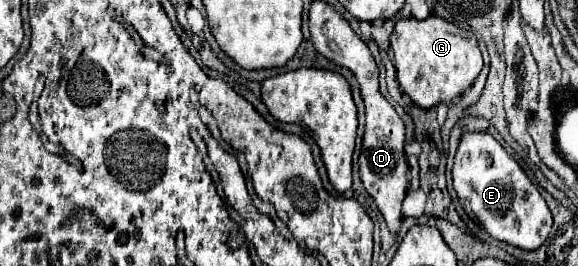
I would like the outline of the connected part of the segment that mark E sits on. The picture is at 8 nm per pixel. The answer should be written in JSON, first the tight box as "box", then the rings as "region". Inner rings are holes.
{"box":[453,134,553,250],"region":[[[463,134],[453,164],[453,188],[465,212],[479,220],[493,238],[523,250],[537,250],[547,240],[553,220],[545,198],[527,178],[523,168],[491,134]]]}

